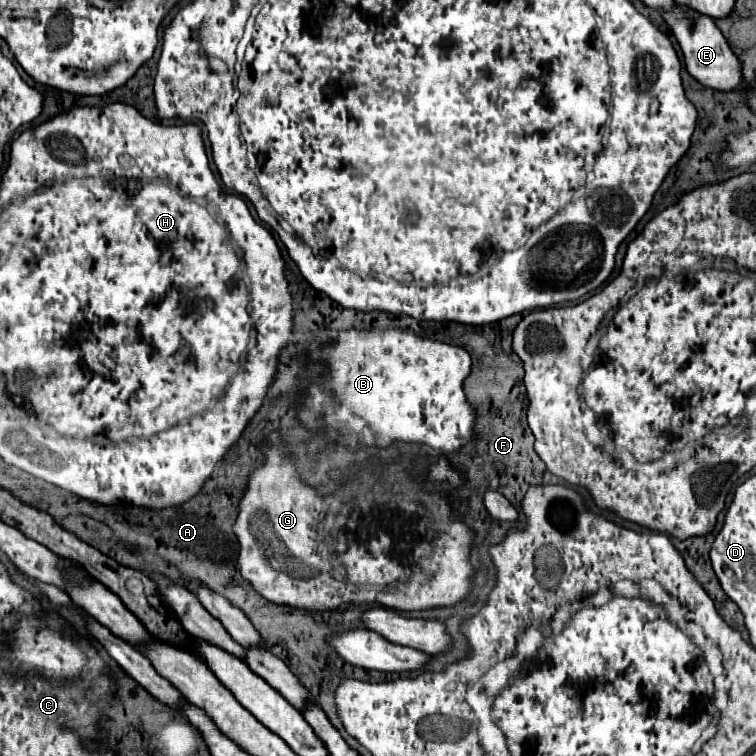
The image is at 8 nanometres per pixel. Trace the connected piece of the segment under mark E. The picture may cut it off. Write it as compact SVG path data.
M678 3L670 9L658 9L658 13L664 17L668 27L672 29L674 37L678 39L678 45L684 53L686 69L696 81L700 81L702 85L712 87L712 89L734 89L740 83L740 61L738 61L738 57L734 57L724 35L720 33L716 23L708 15L698 13L686 5L678 5Z

